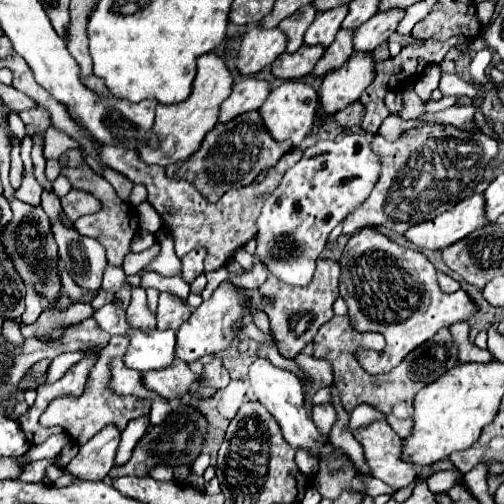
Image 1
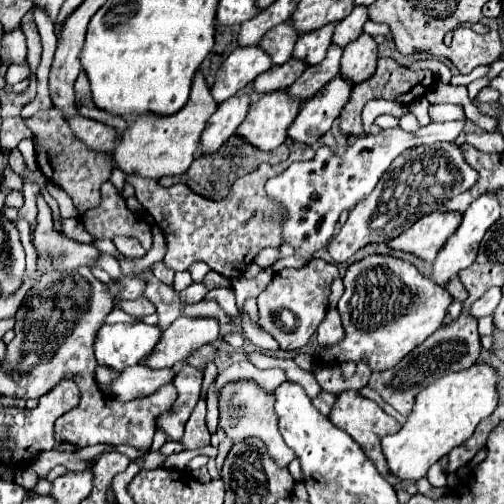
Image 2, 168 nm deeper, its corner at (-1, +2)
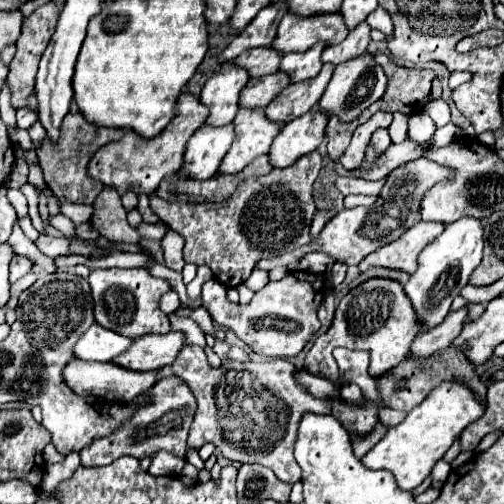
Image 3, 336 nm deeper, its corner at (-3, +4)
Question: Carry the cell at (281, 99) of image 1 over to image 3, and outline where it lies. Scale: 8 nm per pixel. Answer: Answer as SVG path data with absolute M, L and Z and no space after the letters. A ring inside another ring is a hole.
M240 109L234 117L234 141L230 151L220 163L218 175L240 173L252 159L266 155L270 143L278 135L278 123L266 123L264 111L244 111Z

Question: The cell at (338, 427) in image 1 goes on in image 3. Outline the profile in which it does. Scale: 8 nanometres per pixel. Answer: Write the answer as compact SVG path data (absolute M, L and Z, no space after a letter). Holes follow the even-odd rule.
M256 267L256 269L252 271L252 275L248 277L248 281L246 281L246 285L248 285L252 291L262 289L266 283L268 283L268 271L264 271L264 269L260 269L260 267Z

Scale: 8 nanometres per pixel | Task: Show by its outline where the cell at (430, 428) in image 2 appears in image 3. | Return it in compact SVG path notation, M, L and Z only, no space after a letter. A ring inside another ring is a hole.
M440 383L422 405L414 407L406 415L400 425L386 431L386 435L362 457L362 463L368 469L390 471L400 489L414 491L430 475L434 463L444 457L464 427L480 419L482 413L484 407L470 395L468 387L462 387L462 383Z

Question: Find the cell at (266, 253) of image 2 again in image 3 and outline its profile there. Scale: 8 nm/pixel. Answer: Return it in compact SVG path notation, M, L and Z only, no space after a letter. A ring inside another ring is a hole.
M426 159L410 161L410 163L394 169L388 175L388 181L386 181L378 201L370 209L364 209L364 207L342 209L334 219L330 219L324 225L324 229L318 233L318 237L312 239L308 245L300 247L298 251L292 251L290 255L262 259L258 265L268 271L272 267L284 267L288 271L296 271L296 263L304 255L314 253L314 251L324 251L330 257L334 257L336 261L346 263L346 265L358 265L366 255L396 241L404 231L408 231L418 221L418 207L420 207L422 195L426 193L426 189L430 189L434 183L438 183L438 179L446 179L446 175L450 175L450 171L446 171L444 167L438 167L436 163L426 163Z

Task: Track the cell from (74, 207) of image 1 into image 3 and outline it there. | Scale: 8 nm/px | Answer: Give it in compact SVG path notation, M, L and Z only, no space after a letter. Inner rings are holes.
M72 103L72 109L70 109L70 115L66 115L66 119L62 121L62 139L58 141L58 147L54 147L54 143L50 143L48 139L44 141L44 145L38 151L38 159L40 159L40 167L44 171L44 181L48 185L48 189L52 191L52 195L64 203L64 201L70 201L70 203L94 203L94 199L100 195L100 191L104 189L102 183L94 183L94 179L90 179L86 175L86 163L90 161L90 157L106 143L110 141L116 141L124 135L124 131L118 131L114 127L94 127L92 123L86 123L86 119L82 119L82 115L78 115L78 107L74 107Z

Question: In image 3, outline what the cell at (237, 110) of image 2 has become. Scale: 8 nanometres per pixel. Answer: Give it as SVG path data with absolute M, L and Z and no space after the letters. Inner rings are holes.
M232 123L216 129L202 125L186 143L184 163L176 175L200 181L214 177L232 141L234 141Z

